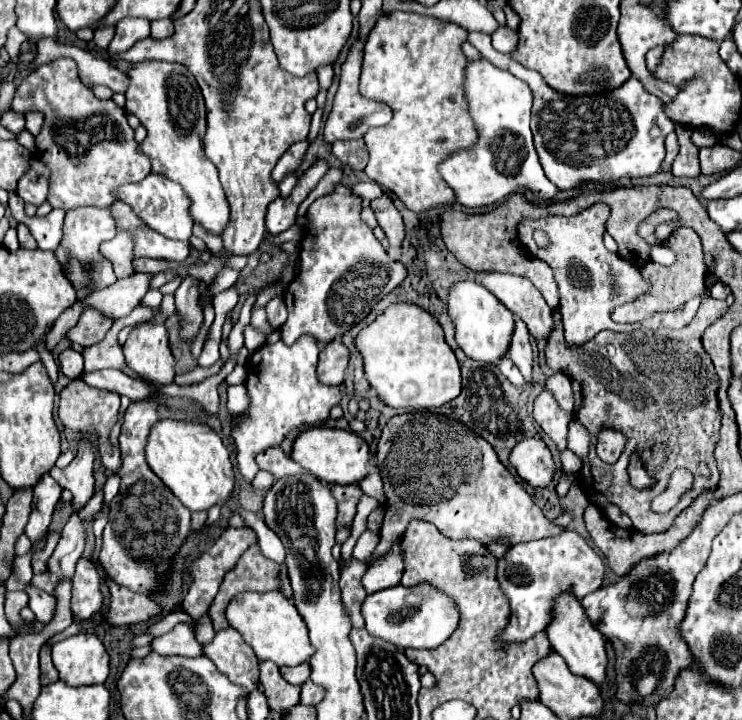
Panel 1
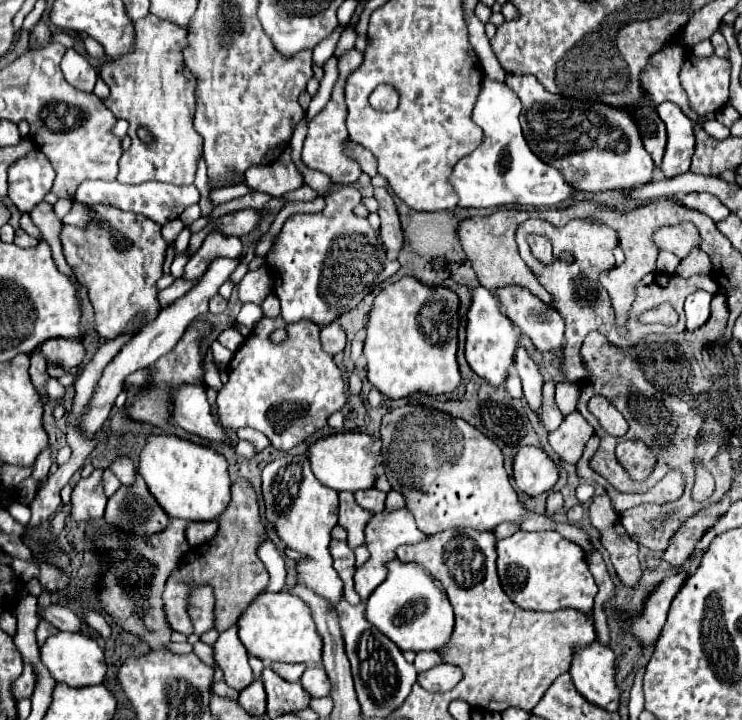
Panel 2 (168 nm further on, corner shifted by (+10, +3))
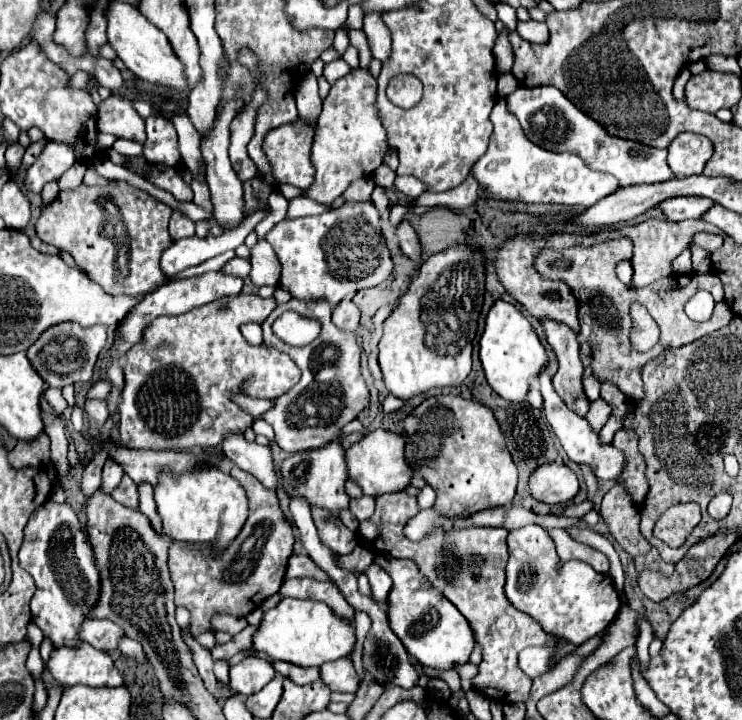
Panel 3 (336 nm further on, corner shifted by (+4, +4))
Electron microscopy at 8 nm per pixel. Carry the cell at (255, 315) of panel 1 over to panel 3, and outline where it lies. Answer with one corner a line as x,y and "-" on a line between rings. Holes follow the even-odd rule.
259,240
251,248
251,280
257,286
277,286
281,264
267,240

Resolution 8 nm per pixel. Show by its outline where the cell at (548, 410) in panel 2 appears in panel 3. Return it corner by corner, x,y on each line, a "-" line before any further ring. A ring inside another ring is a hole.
541,320
541,324
559,360
559,370
553,378
553,388
573,412
585,416
591,402
583,392
583,362
579,358
577,334
571,328
561,326
553,320

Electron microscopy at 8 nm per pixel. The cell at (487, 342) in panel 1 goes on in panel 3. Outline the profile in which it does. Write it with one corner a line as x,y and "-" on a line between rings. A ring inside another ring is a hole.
497,300
487,314
485,332
479,344
481,344
479,358
483,362
489,386
509,402
525,402
531,380
539,376
549,364
545,346
539,342
529,320
513,304

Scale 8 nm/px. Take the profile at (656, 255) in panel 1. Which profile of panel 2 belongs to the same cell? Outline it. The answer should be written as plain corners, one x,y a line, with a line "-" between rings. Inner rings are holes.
661,251
659,257
657,257
657,271
661,271
661,273
673,273
675,267
679,265
679,261
681,261
681,259
675,257
673,253

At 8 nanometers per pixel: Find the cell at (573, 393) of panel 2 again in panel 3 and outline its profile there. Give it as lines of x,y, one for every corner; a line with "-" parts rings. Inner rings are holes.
587,376
587,378
583,380
583,386
585,386
585,394
587,394
587,398
589,398
591,402
599,398
599,388
601,388
601,382
599,382
595,376

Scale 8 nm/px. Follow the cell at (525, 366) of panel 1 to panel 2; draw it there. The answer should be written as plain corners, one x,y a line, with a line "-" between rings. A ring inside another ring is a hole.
521,345
517,349
517,355
515,355
515,369
523,381
523,395
529,403
529,407
533,411
539,413
539,407
541,407
541,385
543,385
543,377
537,369
537,365
533,363
533,359
527,355
525,347

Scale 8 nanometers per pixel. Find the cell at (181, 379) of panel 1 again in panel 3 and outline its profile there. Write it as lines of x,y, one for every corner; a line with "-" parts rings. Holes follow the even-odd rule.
98,381
88,390
86,398
105,399
111,389
111,384
104,381

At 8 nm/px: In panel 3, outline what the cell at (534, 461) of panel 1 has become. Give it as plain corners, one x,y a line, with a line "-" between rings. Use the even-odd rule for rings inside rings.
545,464
529,478
529,488
535,500
545,504
565,504
579,492
579,482
573,470
565,464

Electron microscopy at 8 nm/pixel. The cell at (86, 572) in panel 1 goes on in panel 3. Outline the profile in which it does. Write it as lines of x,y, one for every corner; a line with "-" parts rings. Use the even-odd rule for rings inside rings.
125,638
125,640
121,640
121,644
119,644
119,650
125,654
125,656
129,656
129,658
135,658
139,664
143,664
143,662
149,662
147,660
147,656
143,654
143,648
135,642
135,640
131,640
131,638

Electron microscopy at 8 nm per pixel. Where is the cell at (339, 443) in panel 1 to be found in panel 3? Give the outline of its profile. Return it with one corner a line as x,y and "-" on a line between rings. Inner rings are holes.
375,430
367,434
361,442
353,444
345,452
347,468
349,468
349,478
357,480
357,484
363,488
363,494
367,496
377,496
377,494
391,494
391,492
401,492
409,486
413,470
405,460
405,440
403,436
389,432
389,430

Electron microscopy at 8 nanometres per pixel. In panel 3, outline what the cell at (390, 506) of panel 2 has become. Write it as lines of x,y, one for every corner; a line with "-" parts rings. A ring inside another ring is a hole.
425,486
419,496
417,496
417,502
419,502
419,508
431,508
435,504
435,490
431,486

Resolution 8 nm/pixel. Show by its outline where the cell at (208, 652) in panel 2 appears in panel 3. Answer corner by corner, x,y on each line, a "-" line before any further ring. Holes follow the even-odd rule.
217,660
215,662
215,676
219,678
219,682
223,686
229,684
229,664
227,664
227,660

